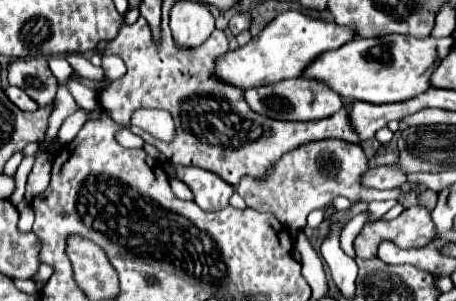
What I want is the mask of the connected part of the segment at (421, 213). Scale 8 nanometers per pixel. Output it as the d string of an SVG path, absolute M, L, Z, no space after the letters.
M423 206L405 208L395 220L367 222L355 238L355 252L359 258L377 258L381 242L395 242L399 248L421 248L437 238L431 212Z

